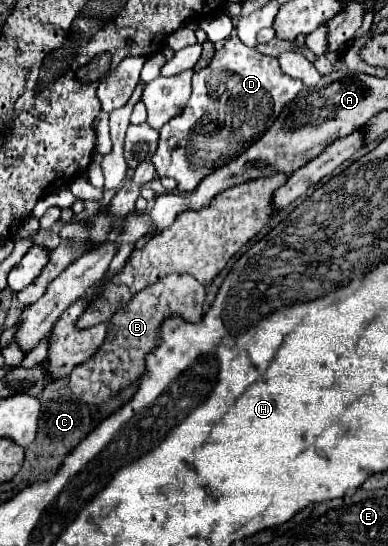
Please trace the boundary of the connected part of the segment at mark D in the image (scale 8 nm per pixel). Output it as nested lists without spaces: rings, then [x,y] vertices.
[[[232,36],[216,50],[212,62],[194,74],[192,86],[192,98],[182,114],[160,130],[160,144],[152,158],[158,176],[174,178],[180,192],[192,192],[204,176],[240,156],[270,128],[304,84],[284,74],[278,58],[264,56]]]

